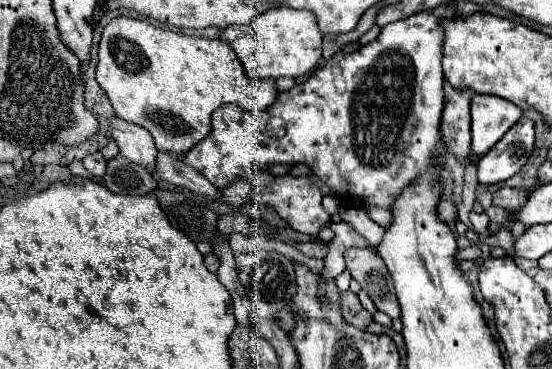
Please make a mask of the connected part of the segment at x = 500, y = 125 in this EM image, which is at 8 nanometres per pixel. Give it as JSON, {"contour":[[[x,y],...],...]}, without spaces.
{"contour":[[[474,95],[472,97],[472,143],[470,149],[476,157],[488,153],[502,135],[520,119],[522,111],[514,103],[492,97],[492,95]]]}

